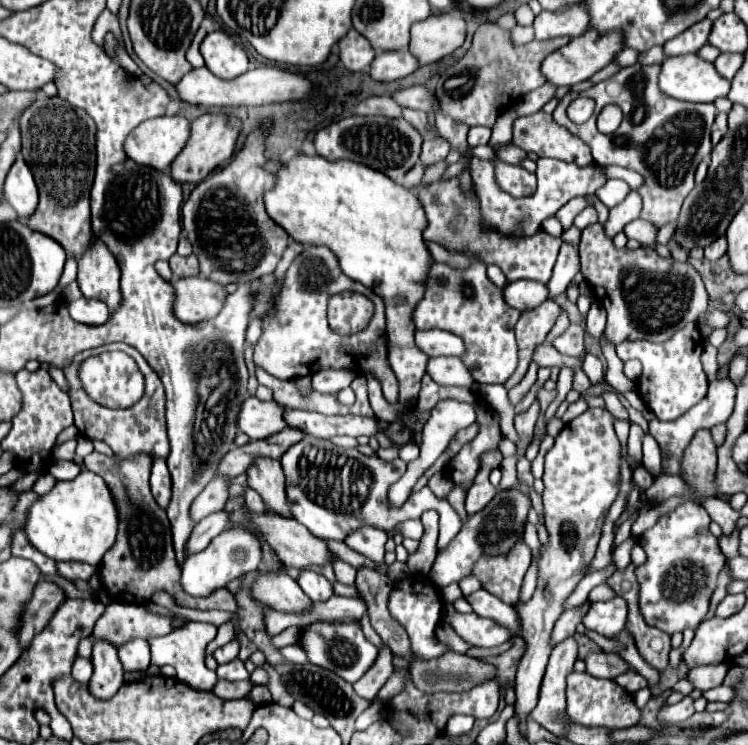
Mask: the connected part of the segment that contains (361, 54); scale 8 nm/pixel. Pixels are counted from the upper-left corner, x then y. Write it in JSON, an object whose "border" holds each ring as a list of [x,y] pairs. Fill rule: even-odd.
{"border":[[[351,29],[339,43],[339,57],[349,71],[367,71],[375,57],[375,49],[361,33]]]}

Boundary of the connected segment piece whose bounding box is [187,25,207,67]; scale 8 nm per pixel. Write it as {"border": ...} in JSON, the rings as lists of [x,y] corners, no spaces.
{"border":[[[205,25],[197,31],[197,35],[195,35],[195,39],[193,39],[193,43],[191,43],[191,47],[189,47],[189,51],[187,51],[187,61],[193,65],[193,67],[203,67],[205,63],[203,63],[203,57],[201,57],[201,53],[199,53],[199,45],[201,45],[201,41],[203,41],[203,37],[207,35],[207,31],[205,31]]]}

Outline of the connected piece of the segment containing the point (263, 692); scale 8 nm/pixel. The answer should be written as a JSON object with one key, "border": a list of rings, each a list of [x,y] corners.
{"border":[[[257,687],[253,691],[249,691],[247,695],[255,705],[261,705],[261,703],[271,703],[271,693],[267,687]]]}

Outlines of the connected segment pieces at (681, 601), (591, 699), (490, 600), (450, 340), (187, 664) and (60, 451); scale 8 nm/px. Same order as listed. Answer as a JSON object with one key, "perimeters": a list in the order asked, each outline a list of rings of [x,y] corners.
{"perimeters":[[[[685,501],[677,509],[659,517],[659,521],[639,537],[639,545],[647,553],[647,561],[635,569],[639,581],[639,609],[647,625],[657,627],[669,635],[687,627],[695,629],[709,609],[709,597],[715,589],[717,575],[725,565],[725,555],[717,545],[717,537],[709,531],[709,515],[699,503]]],[[[571,671],[567,675],[567,715],[573,723],[589,725],[635,725],[641,719],[641,711],[635,707],[631,693],[619,687],[611,679],[597,679],[587,673]]],[[[479,589],[475,591],[473,595],[467,597],[469,605],[473,607],[473,611],[481,617],[491,617],[491,619],[497,619],[497,623],[501,625],[507,625],[511,631],[513,631],[513,637],[515,637],[515,631],[517,631],[517,617],[515,617],[515,609],[505,605],[499,597],[495,597],[493,593],[485,591],[485,589]]],[[[429,329],[429,331],[417,331],[415,343],[421,351],[425,351],[429,357],[459,357],[465,355],[465,345],[461,343],[461,337],[443,331],[443,329]]],[[[185,623],[183,627],[179,627],[177,631],[165,637],[151,637],[149,639],[151,663],[157,667],[173,665],[177,671],[177,679],[181,683],[187,683],[199,691],[211,691],[213,683],[217,681],[217,675],[215,671],[209,671],[205,667],[205,647],[215,639],[215,635],[217,635],[217,627],[211,623]]],[[[75,439],[61,443],[61,445],[55,449],[55,457],[57,457],[57,459],[67,459],[67,461],[71,461],[71,459],[75,457],[75,447],[77,447],[77,441],[75,441]]]]}

